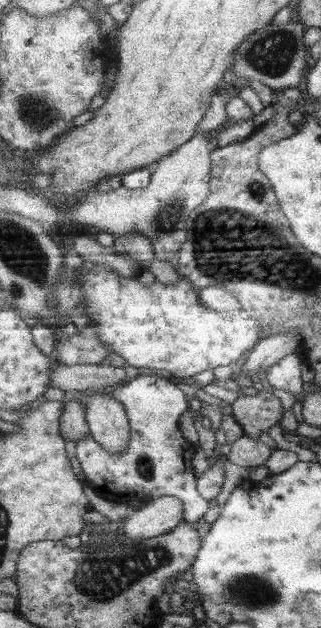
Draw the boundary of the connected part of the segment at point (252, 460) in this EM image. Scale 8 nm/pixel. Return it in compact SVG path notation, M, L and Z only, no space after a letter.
M248 434L240 436L231 443L230 461L233 464L247 468L261 465L271 456L275 449L259 439L251 438Z

